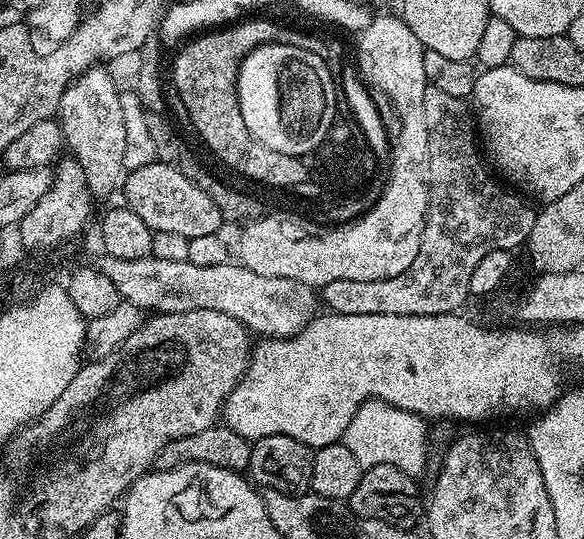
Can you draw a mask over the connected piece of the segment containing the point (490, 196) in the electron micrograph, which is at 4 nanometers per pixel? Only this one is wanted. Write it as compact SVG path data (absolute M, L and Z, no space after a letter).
M429 86L423 98L423 118L427 118L429 147L429 209L419 254L415 254L415 262L395 278L375 282L327 282L327 286L319 290L319 300L324 307L325 304L329 307L326 309L332 315L434 316L457 312L465 300L470 299L471 273L479 258L496 248L520 249L529 239L537 218L534 205L504 183L496 184L489 177L490 169L479 147L470 105L464 99Z

